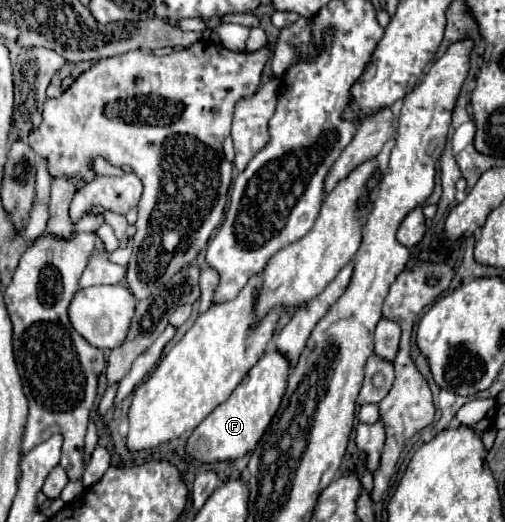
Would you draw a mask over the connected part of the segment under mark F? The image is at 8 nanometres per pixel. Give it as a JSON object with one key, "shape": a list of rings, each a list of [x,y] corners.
{"shape":[[[272,350],[266,352],[244,376],[244,380],[238,384],[238,388],[230,394],[230,398],[198,428],[194,428],[192,436],[188,438],[186,452],[192,454],[200,462],[220,462],[220,460],[234,460],[244,456],[246,452],[252,452],[262,438],[262,432],[266,432],[270,420],[274,418],[274,412],[278,410],[278,404],[282,402],[282,396],[286,392],[286,376],[290,374],[290,360],[282,356],[282,352]]]}

